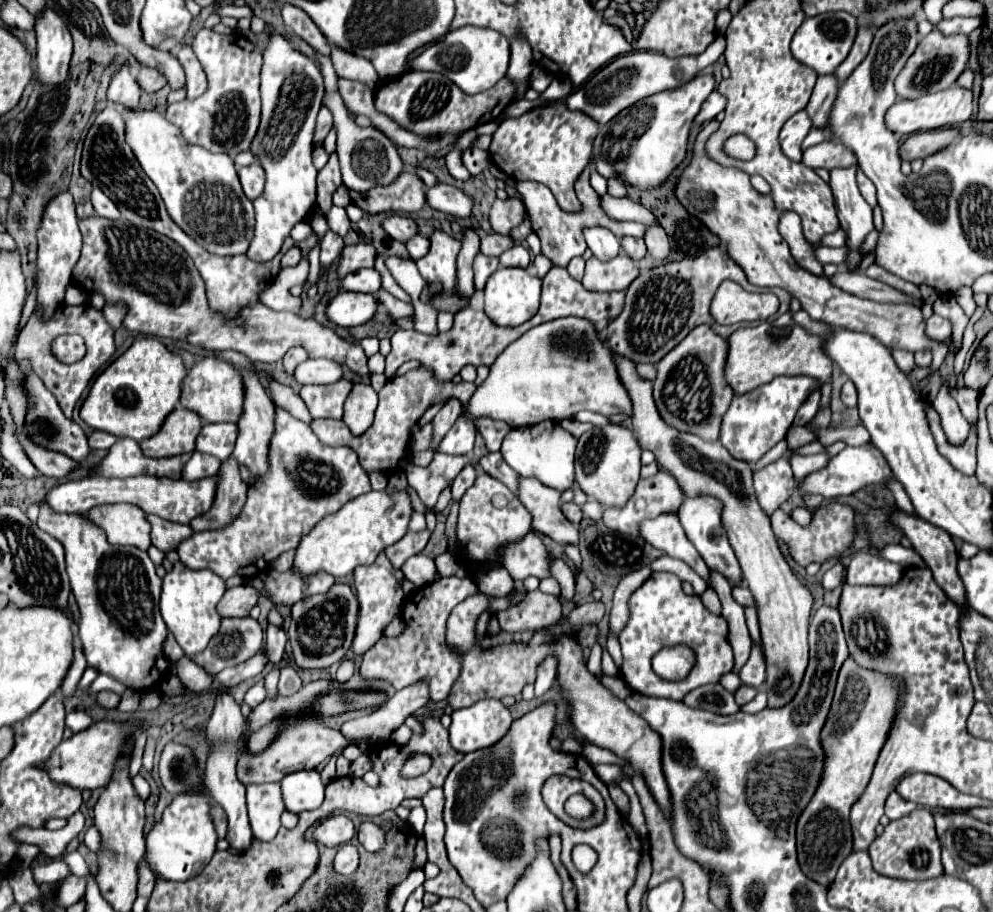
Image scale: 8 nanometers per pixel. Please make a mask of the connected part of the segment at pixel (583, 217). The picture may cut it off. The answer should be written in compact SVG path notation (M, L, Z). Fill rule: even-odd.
M589 168L583 170L583 174L577 178L575 182L575 192L583 202L583 208L579 212L565 212L557 206L555 196L551 194L551 190L547 190L547 186L539 184L539 182L517 182L517 192L521 194L521 200L525 202L529 216L531 216L531 224L533 224L533 232L539 236L541 240L541 254L545 258L549 258L553 262L553 266L567 266L571 258L581 256L585 252L585 238L583 238L583 228L585 226L603 226L607 230L611 230L617 238L621 236L637 236L643 238L645 236L645 224L635 224L635 222L617 222L611 220L603 214L601 206L599 206L599 196L597 192L591 188L589 184Z

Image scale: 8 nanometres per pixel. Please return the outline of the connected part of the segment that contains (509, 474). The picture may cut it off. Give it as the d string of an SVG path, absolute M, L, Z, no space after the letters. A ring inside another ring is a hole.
M499 452L487 454L485 458L481 458L479 464L481 464L481 468L483 468L489 476L497 478L497 480L503 482L511 492L517 494L517 490L519 490L519 476L515 474L515 470L511 470L511 466L507 466L507 462L503 462L503 456L501 456Z

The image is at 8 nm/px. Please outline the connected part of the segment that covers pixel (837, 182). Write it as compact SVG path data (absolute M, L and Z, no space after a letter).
M857 166L833 168L831 180L829 180L829 186L835 196L837 216L839 216L841 228L847 232L847 246L851 248L847 270L855 270L859 266L861 254L857 252L857 248L861 246L865 236L873 230L871 206L867 206L867 202L859 194L855 174L857 174Z

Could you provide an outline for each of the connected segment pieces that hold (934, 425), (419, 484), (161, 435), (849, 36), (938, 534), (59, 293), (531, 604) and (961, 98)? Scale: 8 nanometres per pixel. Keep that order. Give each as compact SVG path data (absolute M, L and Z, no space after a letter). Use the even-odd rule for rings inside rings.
M925 402L925 412L927 412L929 428L933 432L933 438L935 438L935 444L937 444L939 454L943 454L951 462L951 466L955 470L959 470L959 472L963 472L967 476L975 474L975 446L977 446L977 438L971 434L963 446L951 446L947 442L943 430L941 430L939 414L931 406L931 402Z
M435 452L435 458L429 466L421 468L415 464L409 464L405 470L409 486L417 492L421 502L429 508L437 504L437 498L445 486L451 486L459 470L471 462L469 456L451 456L443 452Z
M177 406L161 424L161 430L151 438L139 442L141 450L149 458L177 456L195 450L195 438L201 430L201 418L191 410Z
M827 12L827 14L819 14L815 18L807 18L799 30L793 36L791 42L791 52L793 56L811 66L817 74L833 74L835 68L847 58L853 40L857 34L857 18L849 16L847 12Z
M897 510L893 514L893 522L901 528L901 532L911 540L915 552L923 558L923 562L929 566L929 570L933 572L933 578L935 582L943 588L943 592L959 606L959 610L967 610L969 608L969 602L967 602L967 596L965 596L965 588L963 588L963 580L957 572L957 562L959 562L959 556L957 556L957 550L955 550L955 544L951 540L951 536L941 530L941 528L935 528L933 524L921 520L921 518L915 518L915 516L909 516L901 510Z
M61 192L45 204L41 224L37 228L37 248L39 248L37 250L37 278L39 278L37 306L43 310L43 314L51 314L51 310L55 310L59 302L63 302L65 288L71 282L71 270L79 260L79 252L81 252L81 234L77 226L73 196L69 192Z
M541 590L529 592L519 606L511 606L499 612L501 630L519 632L519 630L537 630L539 626L551 626L563 616L561 600L557 596L543 594Z
M959 86L947 88L937 94L927 94L917 100L899 100L887 110L887 126L901 136L909 136L913 132L937 130L937 128L953 128L965 120L973 118L973 94L971 90L963 90Z

